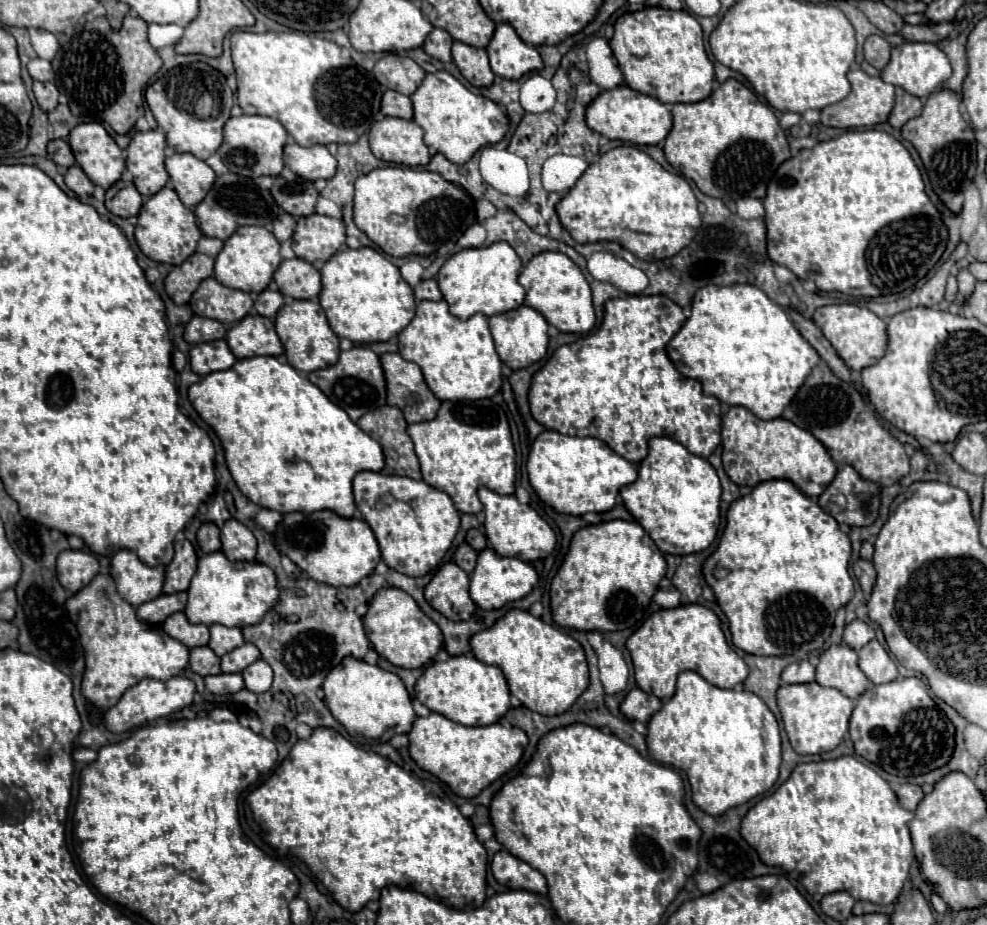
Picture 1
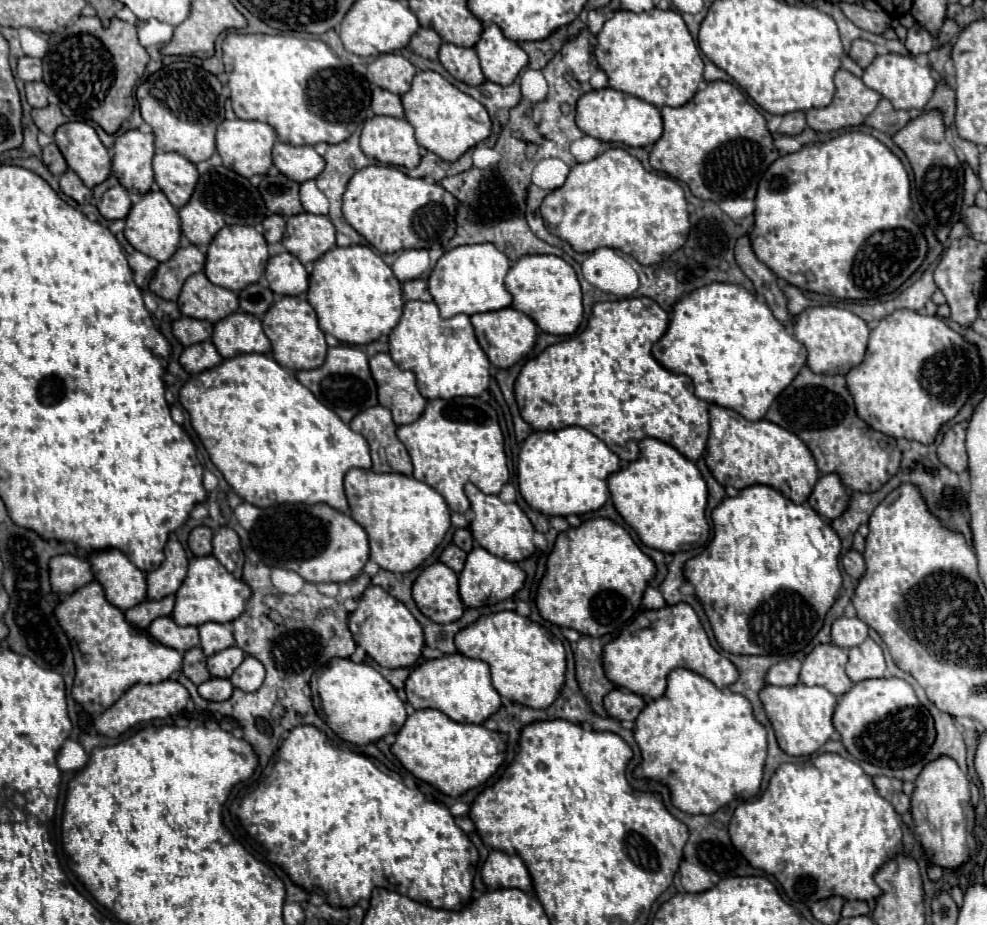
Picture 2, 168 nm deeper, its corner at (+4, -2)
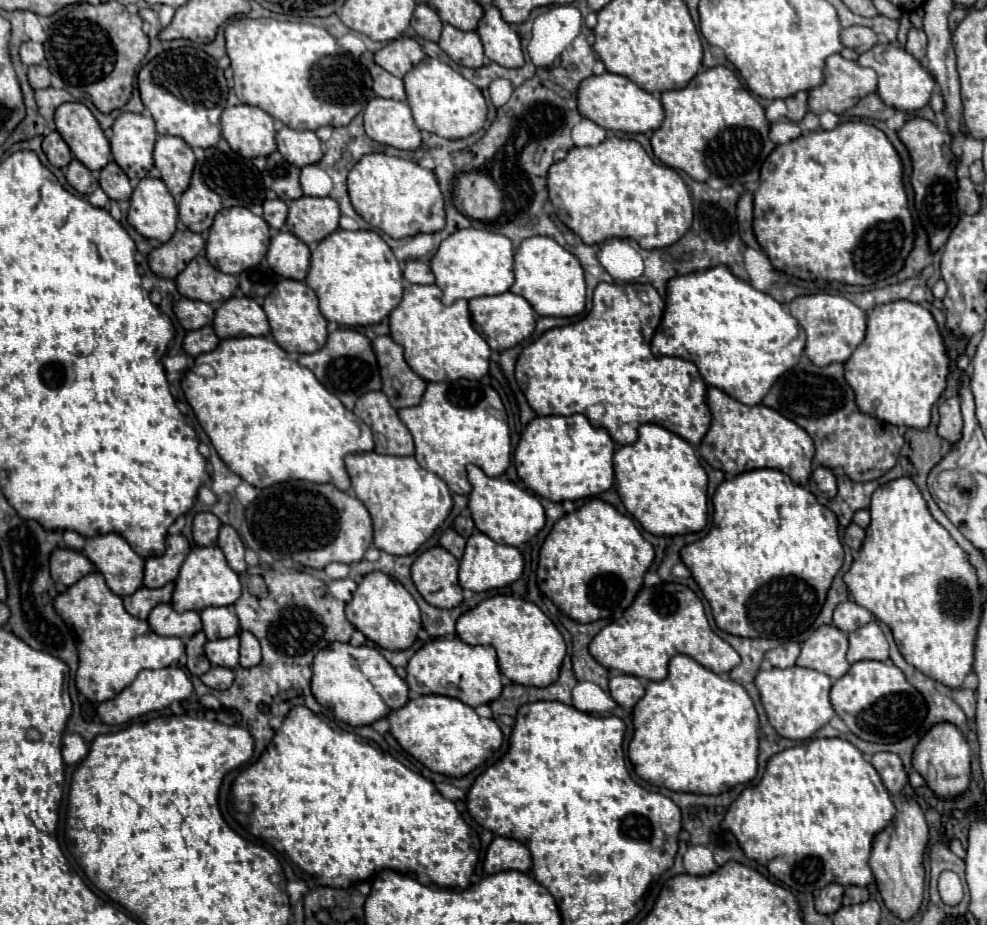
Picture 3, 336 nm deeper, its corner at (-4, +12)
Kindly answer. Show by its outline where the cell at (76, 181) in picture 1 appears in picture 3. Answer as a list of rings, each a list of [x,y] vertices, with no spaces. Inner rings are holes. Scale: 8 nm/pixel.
[[[75,158],[71,160],[71,164],[65,170],[65,178],[83,196],[89,196],[91,192],[95,192],[99,188],[97,176],[91,170],[87,170],[81,162],[77,162]]]

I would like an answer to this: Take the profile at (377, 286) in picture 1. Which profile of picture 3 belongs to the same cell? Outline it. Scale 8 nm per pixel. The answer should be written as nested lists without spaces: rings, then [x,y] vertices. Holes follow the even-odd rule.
[[[335,230],[311,252],[305,284],[315,290],[321,314],[341,326],[369,326],[389,316],[401,302],[403,272],[385,240],[373,230]]]

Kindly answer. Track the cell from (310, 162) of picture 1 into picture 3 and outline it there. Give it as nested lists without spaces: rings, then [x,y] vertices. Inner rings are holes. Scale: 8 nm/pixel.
[[[283,126],[277,132],[275,142],[277,142],[277,150],[281,152],[281,156],[297,168],[317,164],[323,156],[323,144],[317,138],[317,134],[311,130],[299,132],[299,130]]]

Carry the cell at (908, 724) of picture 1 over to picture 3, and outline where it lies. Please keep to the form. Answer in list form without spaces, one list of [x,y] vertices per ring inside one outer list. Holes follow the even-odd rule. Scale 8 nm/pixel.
[[[859,660],[851,664],[849,672],[833,682],[829,698],[835,714],[847,724],[847,728],[867,742],[893,744],[907,738],[923,728],[927,716],[925,700],[913,686],[909,686],[903,672],[891,662]]]

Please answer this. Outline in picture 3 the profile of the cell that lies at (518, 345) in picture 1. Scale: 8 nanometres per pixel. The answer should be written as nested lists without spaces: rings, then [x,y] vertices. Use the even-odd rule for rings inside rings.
[[[513,292],[473,298],[473,300],[469,300],[469,312],[471,312],[471,318],[473,318],[475,326],[485,336],[489,348],[495,350],[495,352],[503,352],[503,350],[523,342],[535,328],[535,312],[533,312],[533,308],[529,306],[529,302],[525,302],[525,298],[521,298],[521,296],[513,294]]]

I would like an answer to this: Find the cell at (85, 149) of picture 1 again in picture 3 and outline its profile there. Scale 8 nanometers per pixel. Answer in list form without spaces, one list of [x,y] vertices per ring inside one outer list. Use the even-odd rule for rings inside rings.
[[[61,104],[55,110],[55,126],[73,156],[91,172],[99,172],[109,162],[109,140],[85,104]]]

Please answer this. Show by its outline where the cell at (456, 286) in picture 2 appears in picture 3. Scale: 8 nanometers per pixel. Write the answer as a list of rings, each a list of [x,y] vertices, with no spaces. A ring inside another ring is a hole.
[[[465,228],[447,236],[431,258],[435,284],[441,288],[443,304],[453,304],[459,298],[471,300],[477,296],[503,294],[513,284],[513,244],[507,236],[489,230]]]

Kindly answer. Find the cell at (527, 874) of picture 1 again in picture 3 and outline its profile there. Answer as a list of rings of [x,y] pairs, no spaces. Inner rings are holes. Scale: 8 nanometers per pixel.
[[[495,836],[485,852],[483,870],[487,874],[497,874],[501,870],[529,872],[531,870],[531,854],[521,842],[517,842],[513,838]]]

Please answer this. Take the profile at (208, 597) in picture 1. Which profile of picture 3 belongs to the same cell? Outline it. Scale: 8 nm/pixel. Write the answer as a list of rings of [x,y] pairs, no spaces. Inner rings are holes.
[[[219,546],[193,548],[189,552],[189,556],[185,558],[181,572],[175,580],[171,606],[177,612],[187,612],[187,610],[201,612],[209,606],[231,606],[239,596],[241,596],[239,576],[227,566],[227,560],[225,560],[221,548]]]

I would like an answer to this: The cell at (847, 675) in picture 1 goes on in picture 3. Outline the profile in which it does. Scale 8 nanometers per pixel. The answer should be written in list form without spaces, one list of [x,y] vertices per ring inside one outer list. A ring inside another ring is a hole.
[[[821,626],[801,644],[801,654],[795,664],[813,668],[837,680],[845,674],[845,670],[849,670],[849,662],[845,658],[847,648],[849,642],[845,632],[835,626]]]

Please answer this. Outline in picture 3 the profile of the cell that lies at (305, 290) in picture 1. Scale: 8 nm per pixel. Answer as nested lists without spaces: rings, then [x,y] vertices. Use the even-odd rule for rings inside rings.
[[[279,232],[271,238],[267,262],[279,276],[303,280],[309,270],[309,248],[295,234]]]

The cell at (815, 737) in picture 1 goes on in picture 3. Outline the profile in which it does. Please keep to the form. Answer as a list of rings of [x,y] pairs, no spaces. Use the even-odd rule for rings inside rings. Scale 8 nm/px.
[[[797,666],[783,668],[783,670],[781,668],[761,670],[755,678],[755,686],[759,690],[761,704],[765,708],[769,724],[783,738],[807,740],[835,714],[829,702],[829,690],[833,686],[833,680],[817,670],[797,668]]]

